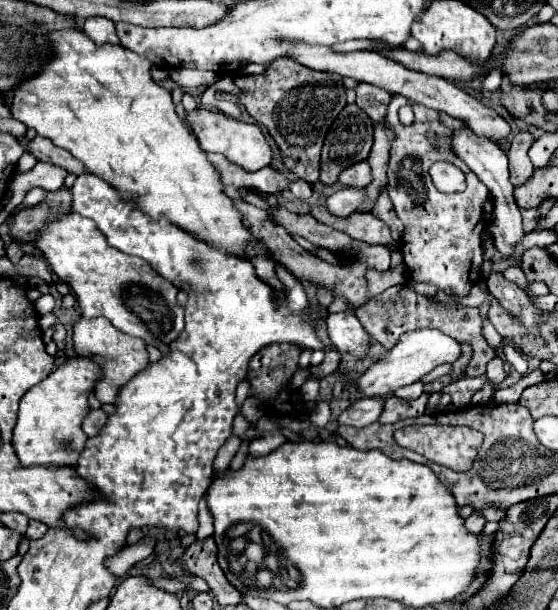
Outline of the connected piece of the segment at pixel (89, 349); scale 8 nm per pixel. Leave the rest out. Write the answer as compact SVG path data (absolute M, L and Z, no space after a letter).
M81 317L77 323L73 323L73 351L75 357L89 357L101 367L101 379L95 385L95 395L101 403L107 405L115 401L119 387L125 385L125 381L129 381L149 363L145 341L121 333L115 325L111 325L111 321L105 321L105 317L95 317L95 319Z

